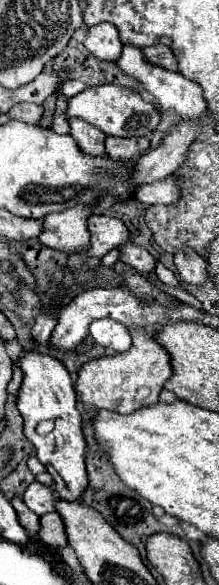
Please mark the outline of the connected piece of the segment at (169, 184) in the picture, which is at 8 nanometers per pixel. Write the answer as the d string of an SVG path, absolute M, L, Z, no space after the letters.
M168 175L168 179L162 179L160 183L150 183L150 187L142 187L136 191L136 201L144 203L144 205L168 205L174 203L174 199L178 199L178 191L176 191L176 179L172 179L172 175Z

